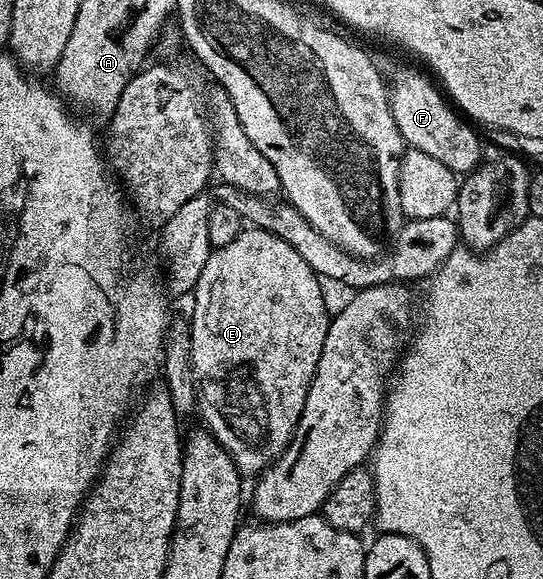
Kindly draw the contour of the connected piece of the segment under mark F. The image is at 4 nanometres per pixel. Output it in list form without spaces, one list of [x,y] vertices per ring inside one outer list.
[[[417,69],[394,71],[393,81],[391,77],[387,88],[391,115],[395,115],[395,127],[399,127],[399,135],[408,148],[432,155],[453,173],[468,175],[483,160],[481,141],[476,133],[478,130],[464,116],[459,115],[458,110],[447,100],[446,94],[430,81]]]

